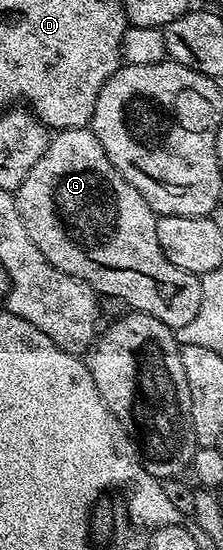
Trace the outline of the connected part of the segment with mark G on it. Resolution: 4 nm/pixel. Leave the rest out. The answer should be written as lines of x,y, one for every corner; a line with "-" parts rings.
77,126
71,130
57,131
51,137
44,156
40,156
40,160
36,160
36,168
32,168
32,172
28,172
28,176
24,176
24,184
20,184
20,188
16,192
16,201
20,220
24,220
24,228
28,232
28,236
32,236
32,244
36,244
36,248
40,248
43,256
53,266
60,268
60,272
68,272
72,276
84,280
99,295
107,294
110,298
119,298
126,308
152,316
173,331
183,328
190,321
196,319
196,312
199,311
201,302
201,277
192,272
184,272
184,268
176,268
176,264
172,264
172,260
168,260
168,256
164,256
164,252
160,248
160,240
156,240
156,220
159,215
154,213
148,200
144,200
144,196
140,196
140,192
136,192
136,188
132,188
132,184
128,184
128,180
124,180
124,176
120,176
120,172
116,172
112,160
108,160
108,152
104,152
104,144
100,144
100,140
96,140
93,130

